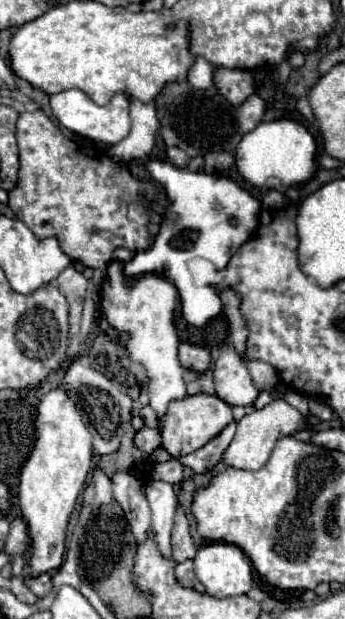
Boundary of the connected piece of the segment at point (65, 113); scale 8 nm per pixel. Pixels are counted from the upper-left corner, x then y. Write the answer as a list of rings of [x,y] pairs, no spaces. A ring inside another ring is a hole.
[[[70,89],[70,91],[62,91],[58,95],[50,97],[50,107],[52,107],[52,115],[58,119],[58,123],[62,127],[66,127],[72,133],[78,133],[82,137],[88,137],[92,141],[98,143],[108,143],[108,145],[116,145],[120,143],[128,133],[130,133],[130,111],[128,111],[130,99],[124,93],[116,93],[112,97],[112,101],[104,107],[94,105],[94,101],[78,91],[78,89]]]

